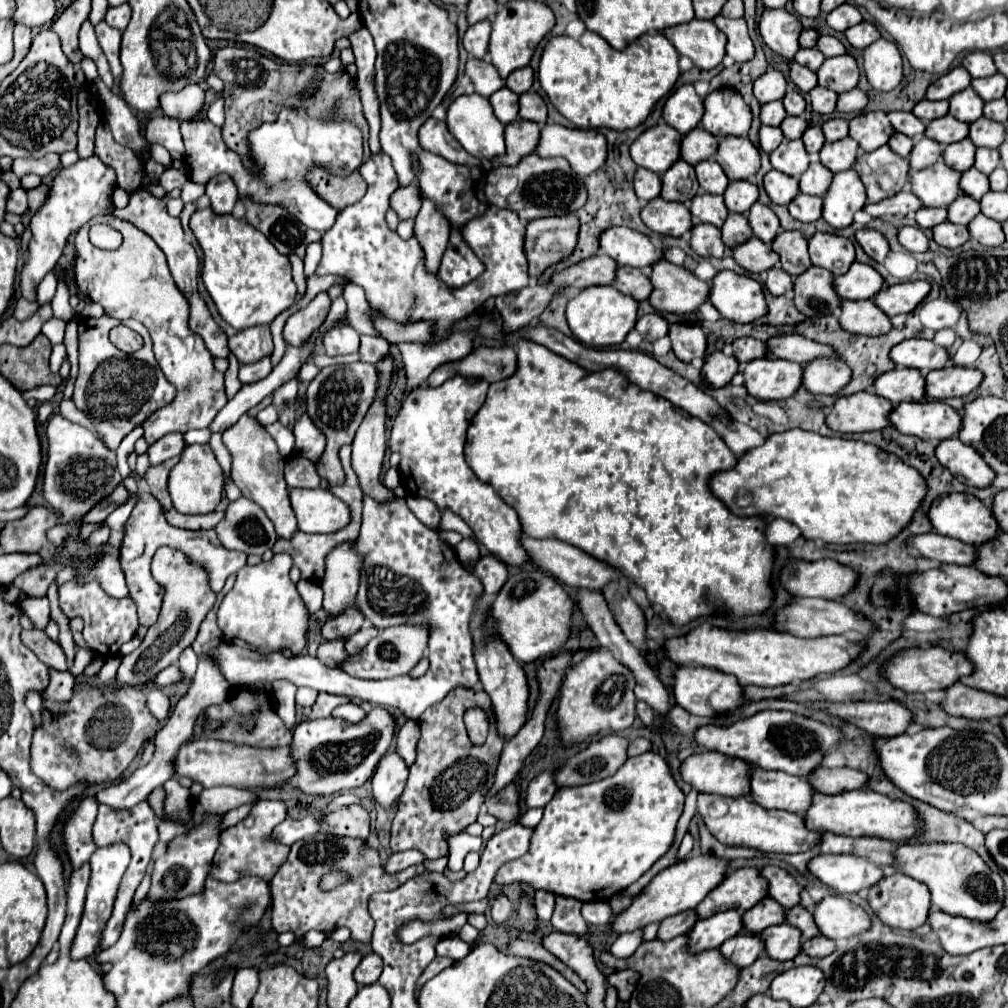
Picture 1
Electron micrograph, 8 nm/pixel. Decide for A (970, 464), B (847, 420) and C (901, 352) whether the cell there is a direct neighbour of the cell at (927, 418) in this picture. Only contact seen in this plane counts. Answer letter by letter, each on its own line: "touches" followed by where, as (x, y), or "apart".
A: touches (947, 439)
B: touches (889, 418)
C: apart

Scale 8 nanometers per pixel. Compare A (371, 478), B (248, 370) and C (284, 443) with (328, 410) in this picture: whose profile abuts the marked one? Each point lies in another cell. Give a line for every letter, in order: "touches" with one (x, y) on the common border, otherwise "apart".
A: touches (370, 405)
B: apart
C: apart

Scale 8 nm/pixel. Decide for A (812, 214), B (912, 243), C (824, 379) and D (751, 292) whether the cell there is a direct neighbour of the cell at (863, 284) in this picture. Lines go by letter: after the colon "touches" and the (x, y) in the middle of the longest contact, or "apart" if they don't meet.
A: apart
B: apart
C: apart
D: apart

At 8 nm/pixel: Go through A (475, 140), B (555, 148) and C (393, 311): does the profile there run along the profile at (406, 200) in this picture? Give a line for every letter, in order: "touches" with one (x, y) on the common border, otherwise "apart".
A: apart
B: apart
C: touches (390, 195)

